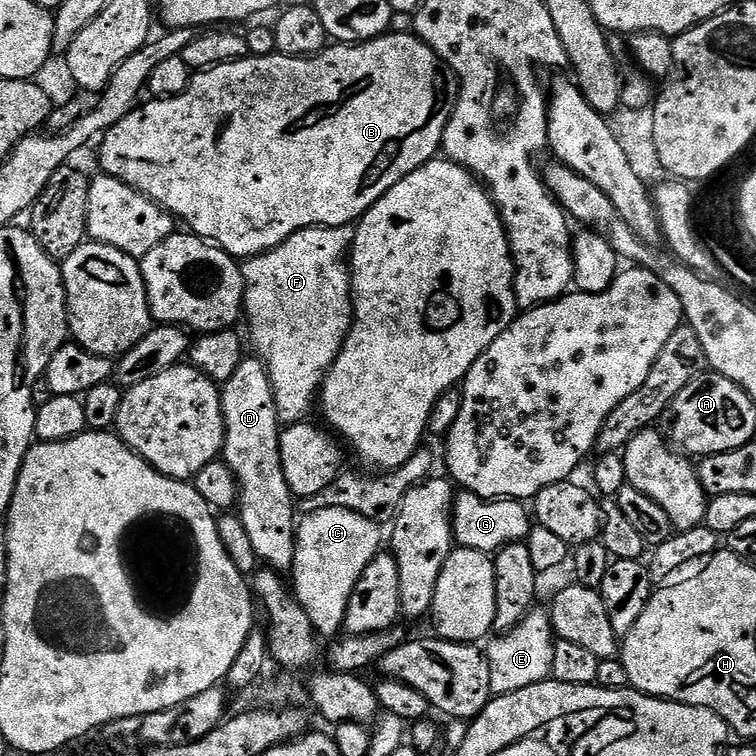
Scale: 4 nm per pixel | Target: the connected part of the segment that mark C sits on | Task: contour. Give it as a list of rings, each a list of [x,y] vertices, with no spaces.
[[[350,509],[314,510],[299,517],[290,591],[321,637],[335,637],[341,629],[345,607],[362,570],[381,551],[379,530],[376,522]]]

